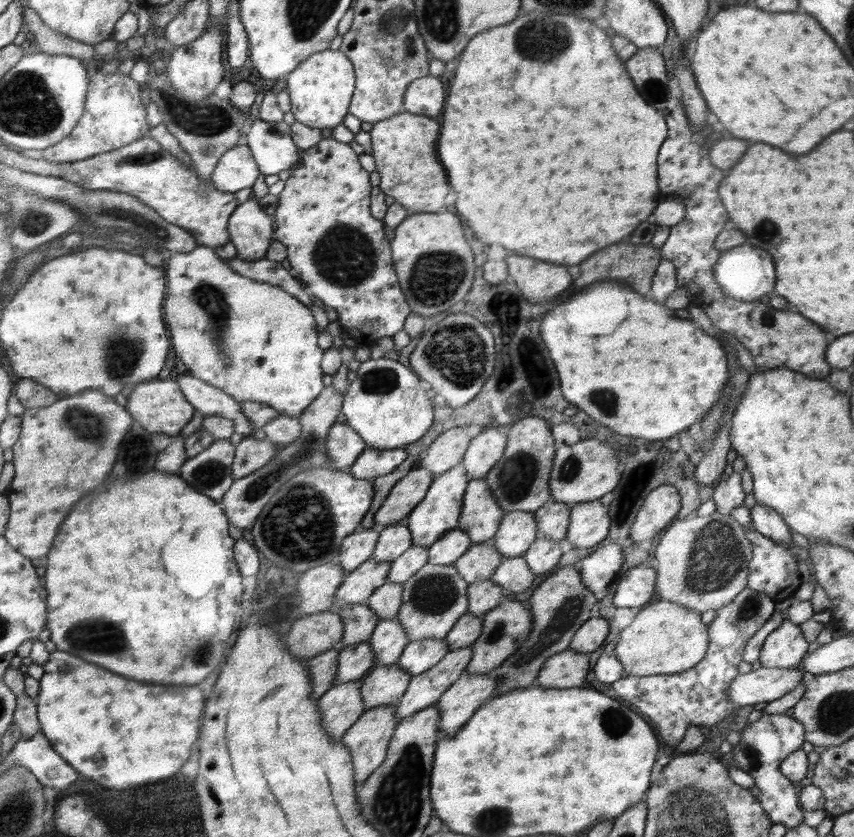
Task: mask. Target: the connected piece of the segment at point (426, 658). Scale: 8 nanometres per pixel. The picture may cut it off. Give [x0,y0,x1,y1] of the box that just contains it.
[398,639,449,676]

